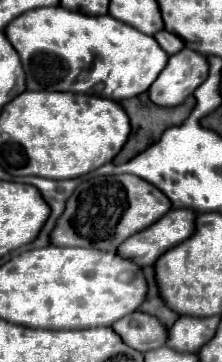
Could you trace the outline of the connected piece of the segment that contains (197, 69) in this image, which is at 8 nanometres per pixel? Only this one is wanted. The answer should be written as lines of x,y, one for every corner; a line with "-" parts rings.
184,48
176,56
168,58
166,68
148,90
150,100
158,106
178,106
206,80
206,76
206,58
190,48

